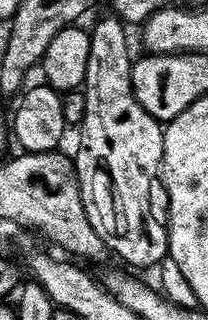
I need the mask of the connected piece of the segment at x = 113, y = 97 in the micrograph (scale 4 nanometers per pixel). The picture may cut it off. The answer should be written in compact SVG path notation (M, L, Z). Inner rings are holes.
M110 17L111 18L101 19L95 27L90 27L89 30L91 36L91 39L89 40L89 64L85 64L85 80L81 87L85 96L85 112L82 123L77 130L79 131L79 151L77 151L76 154L73 154L73 161L75 163L76 176L79 179L80 196L84 204L85 213L89 218L89 223L93 226L94 232L101 238L106 249L110 251L111 254L112 252L115 253L121 261L128 262L131 266L151 266L151 268L155 268L158 267L159 263L162 262L164 258L168 257L169 254L167 248L168 223L164 221L164 219L162 222L162 220L151 211L151 185L153 185L154 182L156 185L163 165L164 127L153 116L149 116L149 112L145 112L145 108L141 108L141 104L133 92L133 84L131 83L133 54L130 54L131 46L127 43L128 27L124 25L118 17Z

